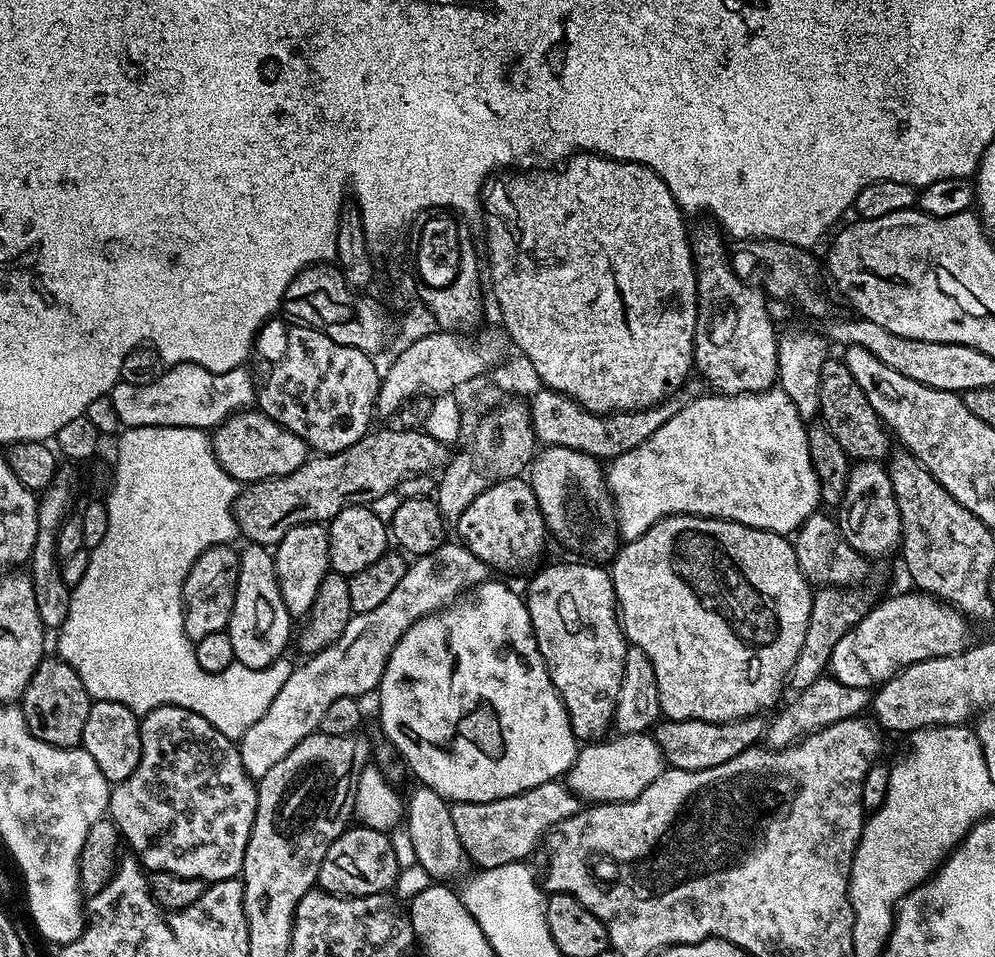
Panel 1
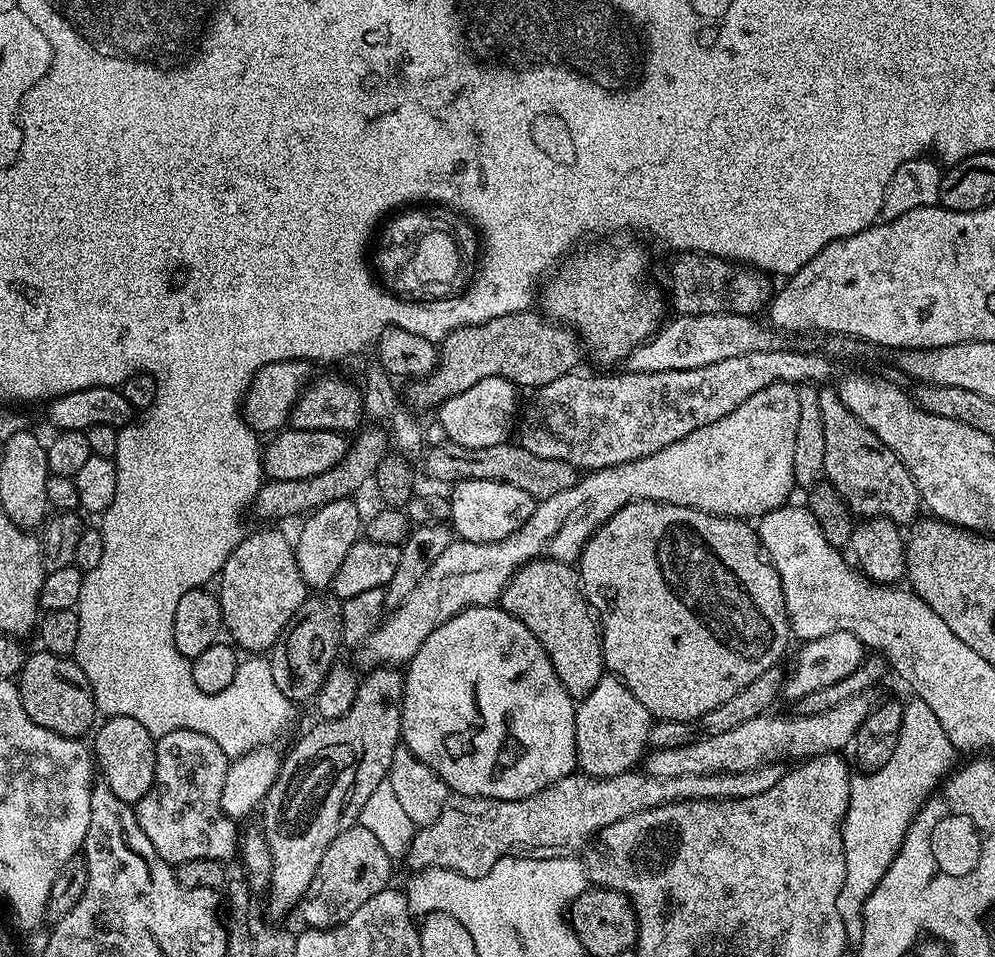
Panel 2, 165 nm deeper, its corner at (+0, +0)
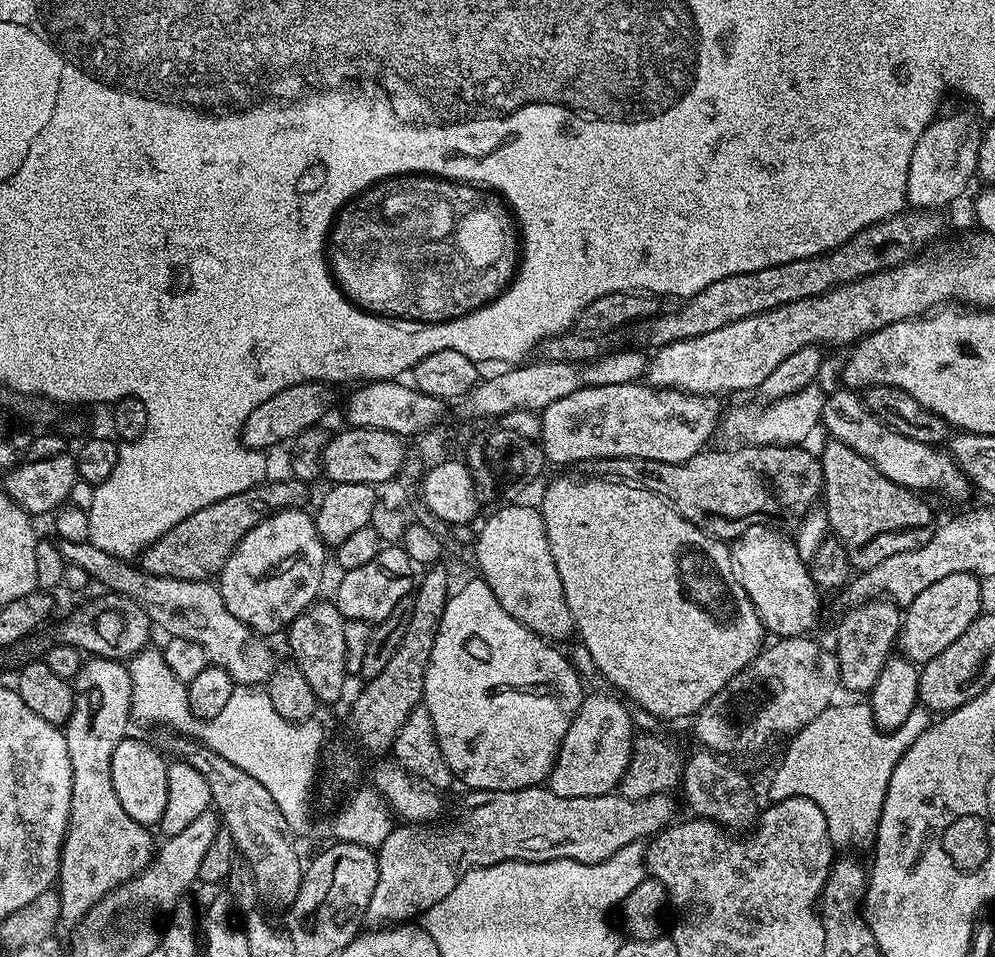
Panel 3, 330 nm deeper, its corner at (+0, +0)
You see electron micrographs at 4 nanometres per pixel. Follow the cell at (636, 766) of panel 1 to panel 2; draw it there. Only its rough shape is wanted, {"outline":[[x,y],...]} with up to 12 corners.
{"outline":[[867,695],[813,716],[765,714],[652,748],[654,778],[749,772],[839,753]]}

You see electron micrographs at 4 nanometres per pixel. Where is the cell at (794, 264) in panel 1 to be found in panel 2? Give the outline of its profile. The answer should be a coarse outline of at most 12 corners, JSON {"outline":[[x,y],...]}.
{"outline":[[685,252],[668,272],[676,316],[755,317],[773,277],[731,260]]}

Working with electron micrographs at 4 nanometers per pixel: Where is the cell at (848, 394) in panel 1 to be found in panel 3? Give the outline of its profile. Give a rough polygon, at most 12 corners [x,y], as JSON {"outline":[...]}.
{"outline":[[831,438],[822,507],[853,569],[930,542],[930,505]]}

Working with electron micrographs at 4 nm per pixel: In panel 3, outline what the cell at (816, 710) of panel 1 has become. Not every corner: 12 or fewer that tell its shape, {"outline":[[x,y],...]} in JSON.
{"outline":[[473,791],[445,828],[376,852],[377,925],[412,922],[470,868],[597,864],[677,819],[675,795]]}

